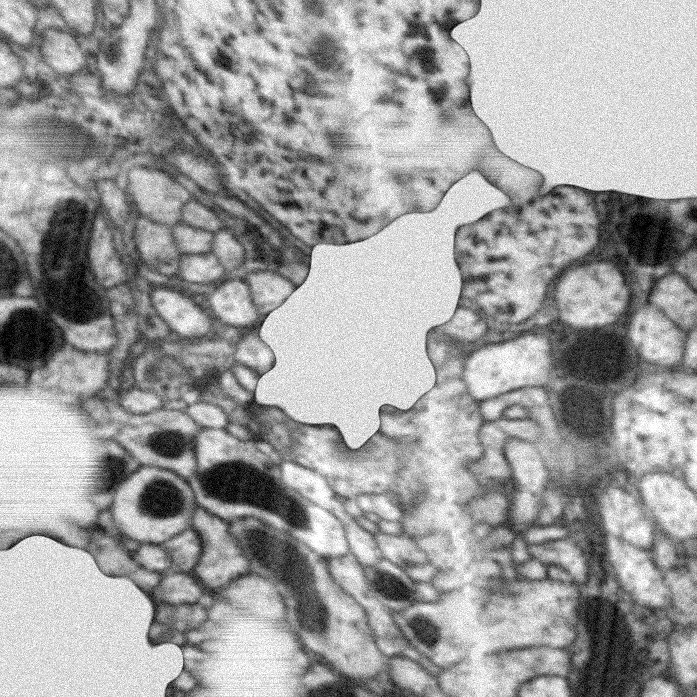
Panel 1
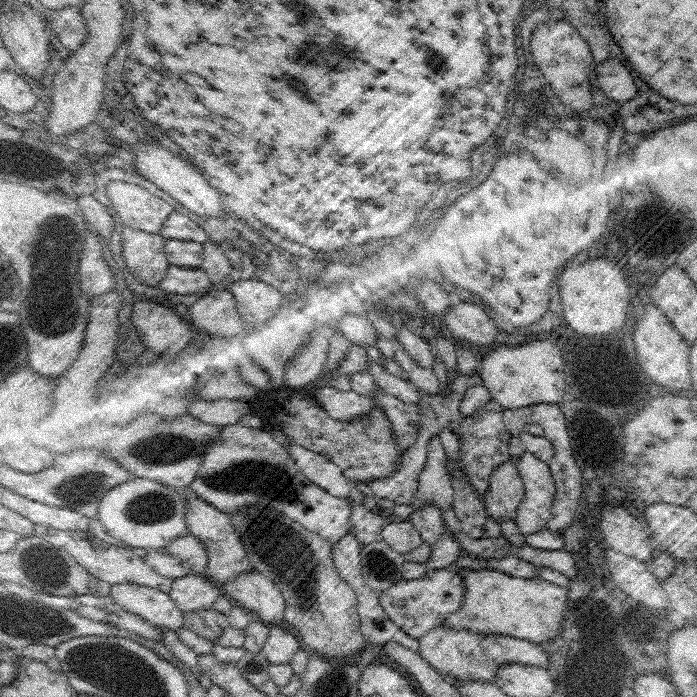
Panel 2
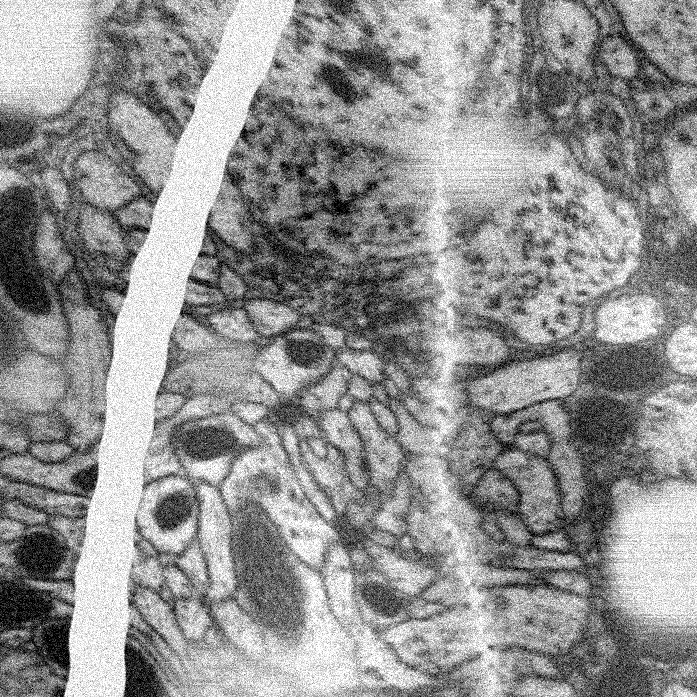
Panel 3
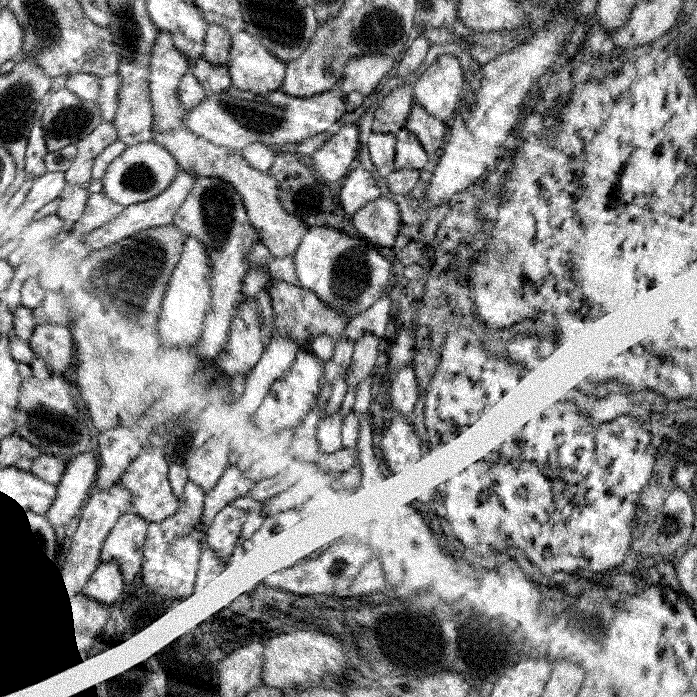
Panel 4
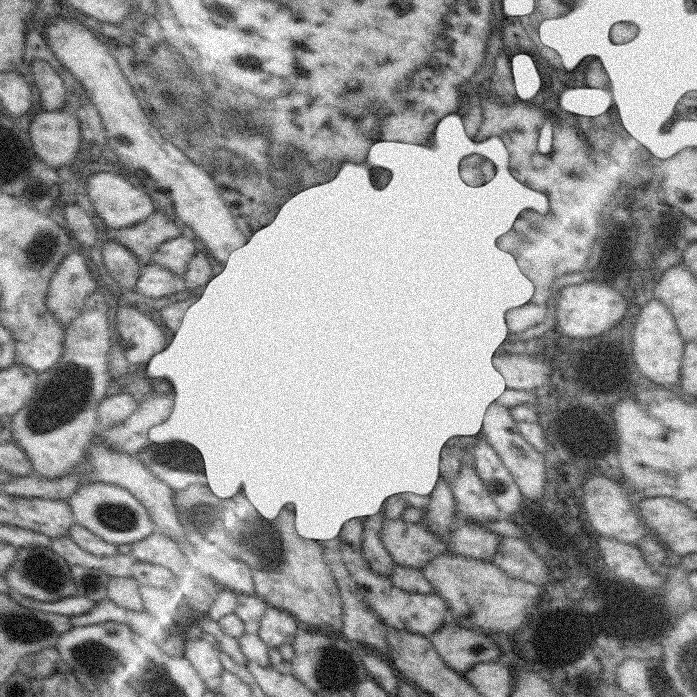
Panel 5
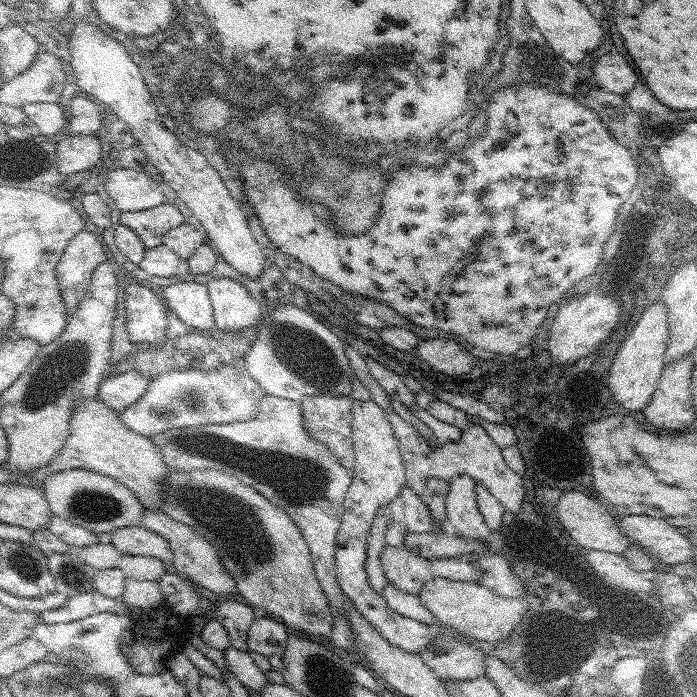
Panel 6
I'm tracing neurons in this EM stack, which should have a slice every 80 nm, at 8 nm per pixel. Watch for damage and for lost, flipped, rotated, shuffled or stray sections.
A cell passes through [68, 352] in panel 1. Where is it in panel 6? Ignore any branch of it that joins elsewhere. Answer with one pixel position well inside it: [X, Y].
[0, 366]

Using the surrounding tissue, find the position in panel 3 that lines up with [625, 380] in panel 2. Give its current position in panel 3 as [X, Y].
[650, 371]

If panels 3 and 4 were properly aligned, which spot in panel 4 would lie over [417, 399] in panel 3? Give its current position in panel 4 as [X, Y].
[358, 413]

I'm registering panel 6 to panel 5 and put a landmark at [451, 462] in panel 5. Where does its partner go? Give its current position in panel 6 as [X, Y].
[444, 490]

